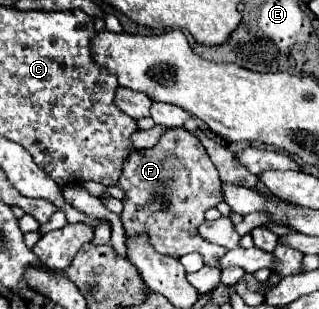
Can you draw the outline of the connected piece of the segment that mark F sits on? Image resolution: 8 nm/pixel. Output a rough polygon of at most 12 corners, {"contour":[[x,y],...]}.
{"contour":[[184,126],[124,160],[126,234],[172,258],[226,250],[202,240],[224,200],[204,146]]}

